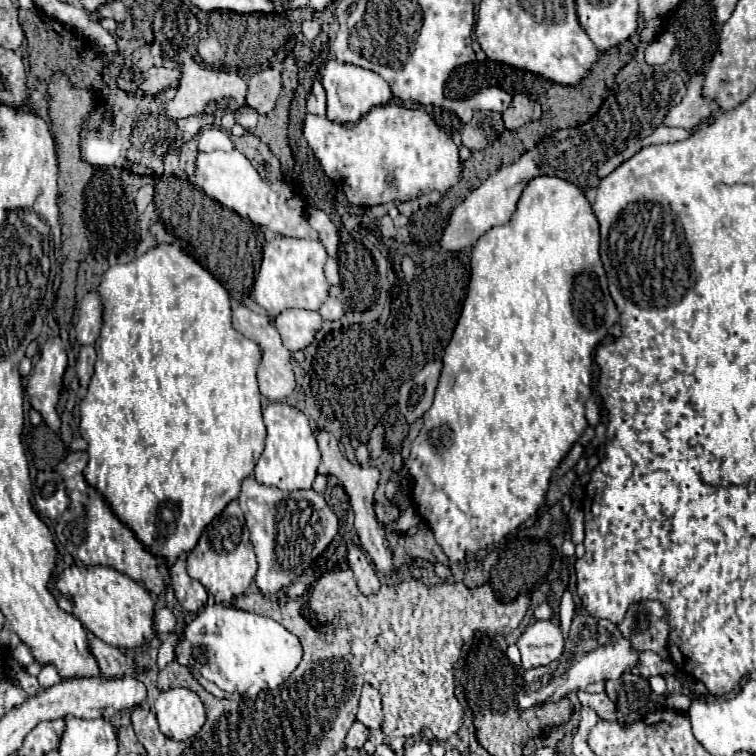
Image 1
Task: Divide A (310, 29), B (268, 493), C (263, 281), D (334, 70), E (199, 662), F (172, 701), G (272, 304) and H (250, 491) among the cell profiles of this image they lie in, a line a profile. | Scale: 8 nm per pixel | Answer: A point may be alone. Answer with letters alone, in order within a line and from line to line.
A
B H
C G
D
E
F

